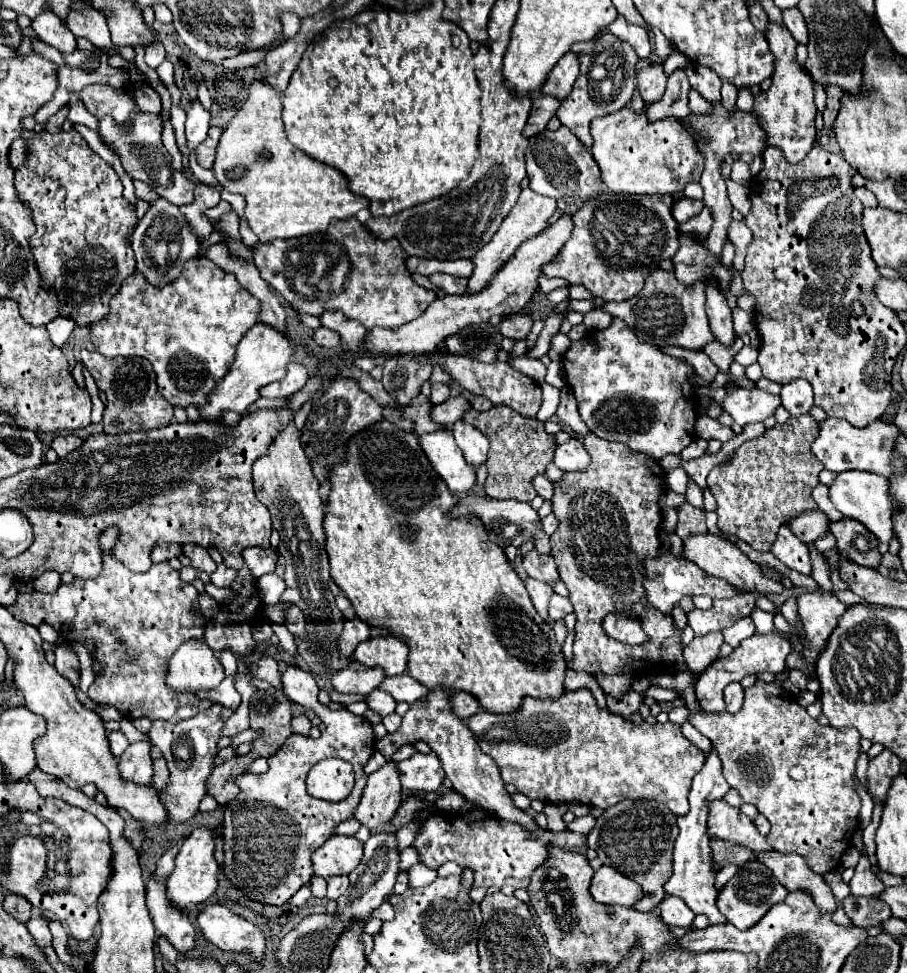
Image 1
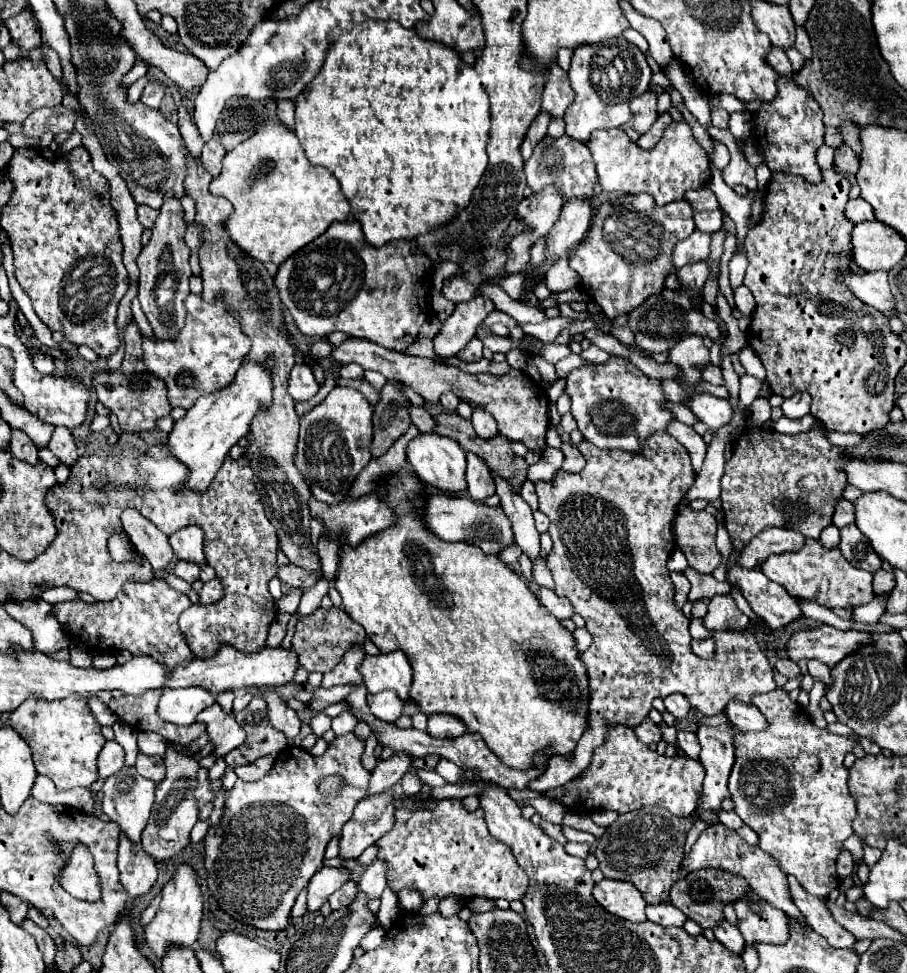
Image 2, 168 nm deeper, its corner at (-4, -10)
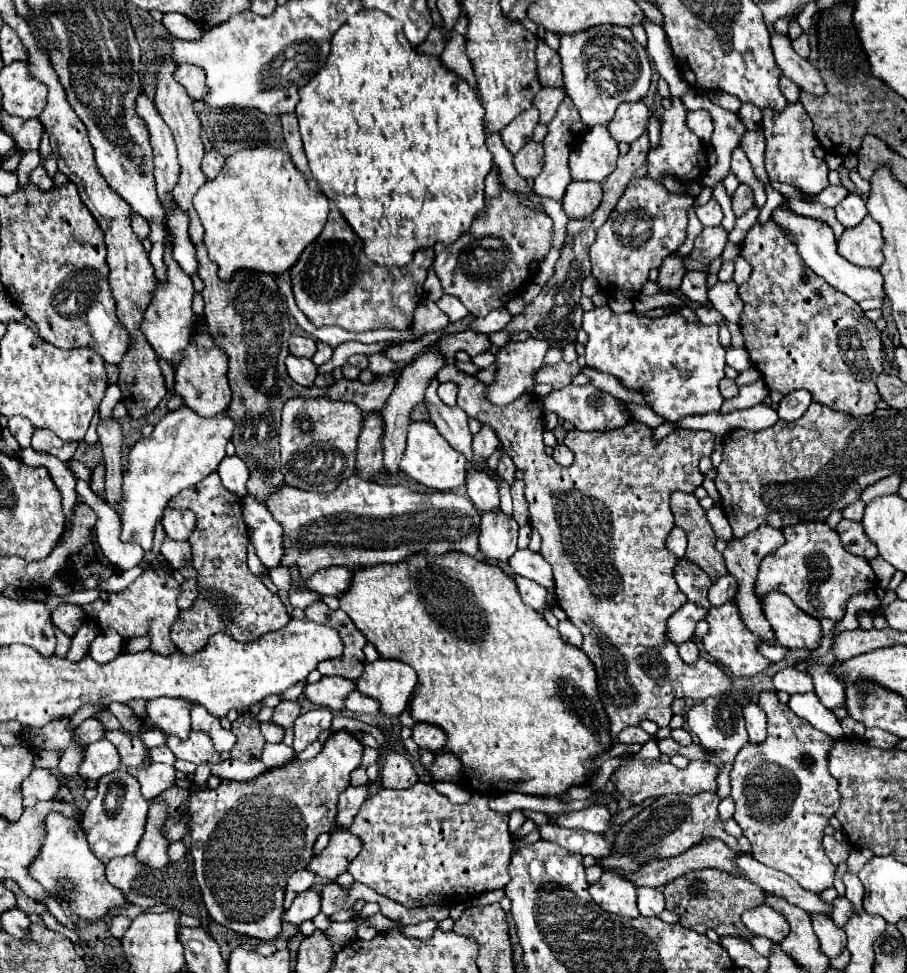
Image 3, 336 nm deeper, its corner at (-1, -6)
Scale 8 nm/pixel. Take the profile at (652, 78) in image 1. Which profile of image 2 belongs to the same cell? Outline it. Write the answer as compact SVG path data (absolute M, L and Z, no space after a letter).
M645 92L641 96L637 96L635 100L631 100L631 126L635 132L643 134L647 132L653 122L657 120L657 94L655 92Z

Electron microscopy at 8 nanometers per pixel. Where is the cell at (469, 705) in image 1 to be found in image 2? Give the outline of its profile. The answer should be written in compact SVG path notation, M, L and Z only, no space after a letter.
M433 714L427 722L427 732L435 738L459 738L467 732L467 728L455 716Z

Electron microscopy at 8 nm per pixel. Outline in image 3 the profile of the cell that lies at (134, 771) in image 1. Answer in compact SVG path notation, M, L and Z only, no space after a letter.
M116 770L112 774L102 776L98 780L98 794L94 800L90 800L82 818L88 844L96 854L96 858L102 862L108 862L114 856L132 854L144 834L146 812L148 812L148 800L142 796L140 784L136 778L132 778L124 770Z

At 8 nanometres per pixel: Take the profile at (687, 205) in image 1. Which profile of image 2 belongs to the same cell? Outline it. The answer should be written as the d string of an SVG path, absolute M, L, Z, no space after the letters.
M713 210L713 212L695 212L695 226L699 232L707 232L713 234L721 228L721 220L723 214L721 210Z

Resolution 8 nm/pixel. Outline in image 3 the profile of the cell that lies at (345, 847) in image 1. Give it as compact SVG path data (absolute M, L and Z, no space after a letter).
M312 888L300 892L290 910L284 912L286 922L300 924L304 920L312 920L320 912L320 892L312 892Z

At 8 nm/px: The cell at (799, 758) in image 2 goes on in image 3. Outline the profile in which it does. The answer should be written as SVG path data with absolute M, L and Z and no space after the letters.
M760 692L758 706L768 716L768 738L760 744L744 744L738 752L736 762L730 772L732 800L736 802L734 820L744 830L744 836L752 844L752 856L766 866L772 866L790 878L794 878L802 888L820 894L834 884L836 866L828 860L822 848L824 828L830 818L840 808L838 780L828 772L828 754L832 750L832 738L816 728L812 728L804 718L796 716L788 704L778 700L776 692Z

